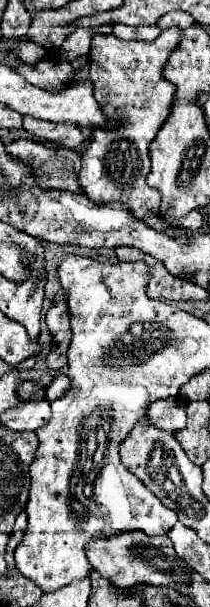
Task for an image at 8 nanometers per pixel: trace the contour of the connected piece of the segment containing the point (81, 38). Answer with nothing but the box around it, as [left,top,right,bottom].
[59,25,111,61]

